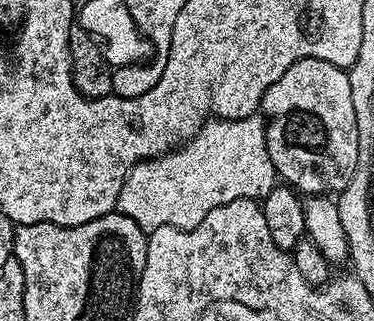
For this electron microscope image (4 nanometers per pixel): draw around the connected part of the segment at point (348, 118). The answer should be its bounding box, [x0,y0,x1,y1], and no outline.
[260,58,358,196]

